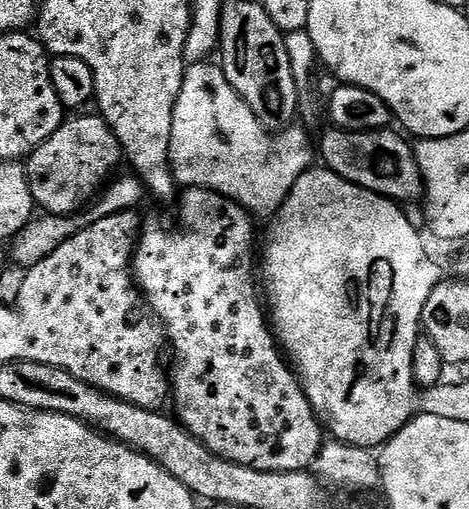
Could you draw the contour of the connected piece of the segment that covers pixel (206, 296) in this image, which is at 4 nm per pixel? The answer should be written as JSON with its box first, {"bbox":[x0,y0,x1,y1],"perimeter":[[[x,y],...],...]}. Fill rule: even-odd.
{"bbox":[132,188,324,472],"perimeter":[[[186,188],[186,189],[185,189],[185,191],[183,191],[183,193],[184,193],[184,194],[183,194],[183,196],[182,196],[182,193],[181,193],[181,195],[179,195],[179,196],[178,196],[178,197],[177,197],[177,200],[176,200],[176,205],[177,205],[177,204],[178,204],[178,224],[179,224],[179,226],[180,226],[180,227],[182,227],[182,232],[177,232],[177,230],[176,230],[176,229],[174,229],[174,228],[165,228],[165,226],[164,226],[164,225],[162,225],[162,224],[150,224],[150,225],[148,225],[148,226],[147,226],[147,228],[146,228],[146,225],[145,225],[145,227],[143,227],[143,228],[142,228],[142,229],[141,229],[141,232],[140,232],[140,235],[139,235],[139,238],[138,238],[138,246],[137,246],[137,248],[135,248],[135,249],[134,249],[134,258],[133,258],[133,261],[132,261],[132,271],[133,271],[133,273],[134,273],[134,279],[135,279],[135,281],[136,281],[136,284],[137,284],[137,287],[138,287],[138,288],[139,288],[139,289],[141,289],[141,291],[142,291],[142,292],[143,292],[143,293],[144,293],[144,299],[145,299],[145,301],[146,301],[146,303],[147,303],[147,305],[148,305],[148,308],[149,308],[149,311],[150,311],[150,312],[151,312],[151,313],[153,313],[153,315],[154,315],[154,316],[155,316],[155,317],[156,317],[156,319],[157,319],[157,321],[158,321],[158,323],[159,323],[159,325],[161,325],[161,327],[162,327],[162,328],[163,328],[163,329],[164,329],[164,336],[165,336],[165,339],[166,339],[166,340],[167,340],[167,341],[168,341],[168,344],[169,344],[169,340],[168,340],[168,339],[170,339],[170,344],[171,344],[171,346],[172,346],[172,347],[174,347],[174,352],[175,352],[175,354],[176,354],[176,355],[178,355],[178,365],[176,365],[176,366],[175,366],[175,368],[174,368],[174,372],[173,372],[173,368],[172,368],[172,400],[175,400],[175,402],[176,402],[176,403],[178,403],[178,412],[177,412],[177,411],[176,411],[176,419],[177,419],[177,421],[178,421],[178,423],[180,423],[180,424],[183,424],[183,425],[184,425],[184,426],[185,426],[185,428],[186,428],[186,429],[187,429],[187,430],[188,430],[188,431],[189,431],[189,432],[190,432],[190,433],[191,433],[191,434],[193,434],[193,436],[194,436],[194,437],[196,437],[196,439],[198,439],[198,440],[199,440],[199,441],[200,441],[200,442],[204,442],[204,446],[208,446],[208,448],[209,448],[209,449],[210,449],[210,450],[212,450],[212,451],[213,451],[213,452],[215,452],[215,453],[217,453],[217,455],[218,455],[218,456],[224,456],[224,457],[226,457],[226,458],[228,458],[228,459],[229,459],[229,460],[232,460],[232,461],[234,461],[234,462],[240,462],[240,463],[241,463],[241,464],[243,464],[243,465],[244,465],[244,466],[252,466],[252,467],[253,467],[253,468],[256,468],[256,469],[260,469],[260,470],[276,470],[276,471],[277,471],[277,472],[287,472],[287,471],[288,471],[288,470],[300,470],[300,469],[301,469],[301,468],[305,468],[305,469],[309,469],[309,468],[310,468],[310,467],[311,467],[311,465],[313,465],[313,463],[314,463],[314,461],[315,461],[315,460],[316,460],[316,458],[317,458],[317,456],[318,456],[318,452],[319,452],[319,451],[321,451],[321,449],[322,449],[322,446],[323,446],[323,443],[324,443],[324,429],[323,429],[323,427],[322,427],[322,425],[321,425],[321,423],[320,423],[320,421],[319,421],[319,418],[318,418],[318,415],[317,415],[317,414],[315,414],[315,412],[314,412],[314,407],[313,407],[313,406],[312,406],[312,405],[310,405],[310,403],[309,403],[309,402],[308,402],[308,398],[307,398],[307,397],[306,397],[306,395],[305,395],[305,394],[304,394],[304,390],[303,390],[303,389],[302,389],[302,383],[300,383],[300,381],[298,381],[298,377],[297,377],[297,375],[296,375],[296,373],[295,373],[295,371],[294,371],[294,369],[293,369],[293,367],[291,367],[291,365],[290,365],[290,364],[289,364],[289,363],[287,363],[287,361],[286,361],[286,360],[285,360],[285,359],[284,359],[284,356],[283,356],[283,353],[282,353],[282,352],[281,352],[281,351],[280,351],[280,345],[279,345],[279,343],[278,343],[278,341],[277,341],[277,339],[276,339],[276,337],[275,337],[275,335],[274,335],[274,333],[273,333],[273,331],[272,331],[272,328],[271,328],[271,325],[270,325],[270,324],[269,324],[269,323],[268,323],[268,316],[267,316],[267,313],[266,313],[266,312],[265,312],[265,311],[264,311],[264,304],[263,304],[263,301],[262,301],[262,300],[261,300],[261,299],[260,299],[260,288],[259,288],[259,285],[258,285],[258,288],[257,288],[257,286],[256,286],[256,285],[254,285],[254,276],[253,276],[253,272],[254,272],[254,224],[256,224],[256,220],[255,220],[255,217],[253,217],[253,216],[251,216],[251,215],[250,215],[250,213],[249,213],[249,212],[247,212],[247,211],[246,211],[246,209],[245,209],[245,208],[241,208],[241,206],[240,206],[240,205],[239,205],[239,204],[238,204],[238,203],[236,203],[236,202],[235,202],[235,201],[234,201],[234,200],[230,200],[230,199],[229,199],[229,198],[227,198],[227,196],[221,196],[221,195],[220,195],[220,193],[219,193],[219,192],[213,192],[213,191],[212,191],[212,189],[210,189],[210,188]]]}

